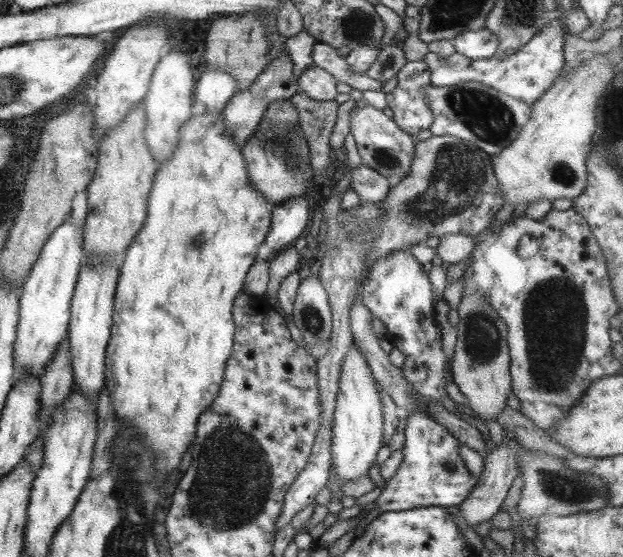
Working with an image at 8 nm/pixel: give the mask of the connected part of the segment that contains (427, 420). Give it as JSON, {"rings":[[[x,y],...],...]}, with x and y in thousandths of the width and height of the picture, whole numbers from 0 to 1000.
{"rings":[[[684,738],[650,741],[653,756],[648,767],[645,826],[634,851],[613,867],[612,882],[602,896],[602,912],[613,919],[653,917],[663,910],[737,908],[766,862],[746,842],[734,811],[735,788],[705,759],[700,759]]]}

